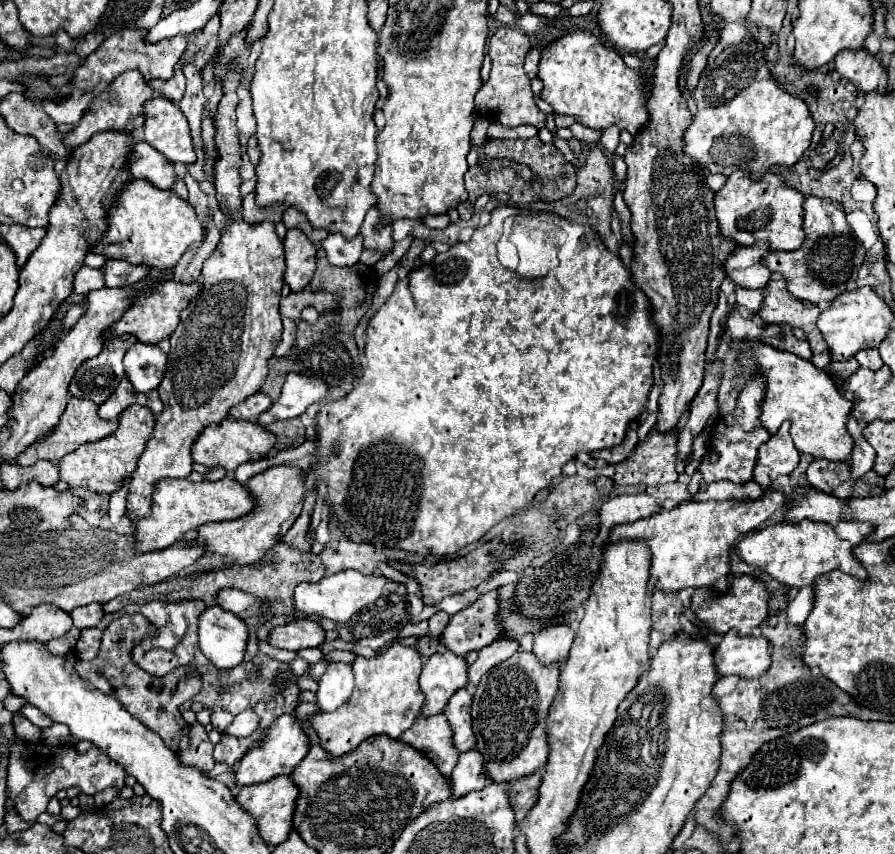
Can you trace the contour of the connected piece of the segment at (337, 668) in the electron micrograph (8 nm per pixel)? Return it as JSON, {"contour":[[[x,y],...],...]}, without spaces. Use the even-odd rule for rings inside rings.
{"contour":[[[330,662],[318,684],[320,686],[318,686],[316,698],[318,698],[320,710],[324,712],[336,710],[350,698],[354,690],[354,674],[350,664]]]}

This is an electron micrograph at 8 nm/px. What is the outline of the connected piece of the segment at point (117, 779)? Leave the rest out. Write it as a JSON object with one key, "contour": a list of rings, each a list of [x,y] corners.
{"contour":[[[20,736],[14,738],[10,744],[10,762],[8,762],[8,798],[14,804],[14,810],[18,816],[26,822],[36,822],[38,814],[46,812],[46,806],[50,798],[58,794],[62,788],[78,786],[84,794],[96,794],[104,788],[124,786],[124,768],[116,764],[108,754],[100,752],[98,748],[90,748],[86,754],[76,752],[74,746],[62,744],[62,746],[50,746],[42,740],[30,742],[22,740]]]}

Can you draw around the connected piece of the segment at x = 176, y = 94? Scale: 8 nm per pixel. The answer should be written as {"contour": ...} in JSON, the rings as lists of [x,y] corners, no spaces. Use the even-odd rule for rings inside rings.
{"contour":[[[176,66],[174,70],[174,76],[170,80],[152,80],[148,82],[148,86],[152,86],[152,90],[168,100],[172,100],[174,104],[180,102],[182,94],[184,94],[184,86],[186,86],[186,80],[184,80],[184,74],[180,70],[180,66]]]}

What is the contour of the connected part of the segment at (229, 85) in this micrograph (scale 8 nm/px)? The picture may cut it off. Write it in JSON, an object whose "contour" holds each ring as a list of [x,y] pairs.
{"contour":[[[226,72],[222,78],[224,96],[216,110],[216,148],[218,148],[218,162],[214,164],[214,186],[216,186],[216,198],[220,204],[220,210],[228,216],[226,226],[222,228],[222,240],[212,252],[212,256],[204,262],[200,284],[200,294],[188,304],[188,308],[180,314],[180,324],[170,336],[170,354],[168,354],[168,372],[164,374],[162,384],[158,386],[160,400],[164,404],[164,410],[156,416],[154,432],[138,460],[138,468],[132,474],[130,480],[130,492],[128,492],[128,516],[142,518],[150,514],[150,502],[152,502],[152,484],[162,478],[186,478],[192,472],[192,458],[190,458],[190,446],[198,438],[204,426],[212,422],[222,422],[228,410],[236,404],[240,404],[250,394],[258,392],[264,384],[264,378],[268,374],[268,358],[272,356],[274,344],[282,336],[282,318],[278,314],[278,300],[282,290],[282,274],[284,274],[285,258],[283,242],[278,240],[274,224],[272,222],[260,222],[256,226],[250,226],[242,220],[242,198],[240,198],[240,142],[236,132],[236,88],[242,80],[240,72]]]}

